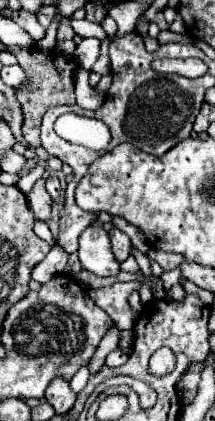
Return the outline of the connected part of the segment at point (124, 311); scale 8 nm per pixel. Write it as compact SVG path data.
M117 281L101 289L91 289L89 297L115 321L115 325L120 330L131 330L138 316L131 311L128 297L139 289L141 289L141 281L129 281L129 283Z

